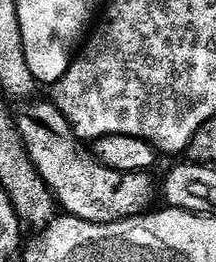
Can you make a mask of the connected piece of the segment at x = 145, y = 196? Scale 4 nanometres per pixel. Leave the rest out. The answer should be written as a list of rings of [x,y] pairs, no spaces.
[[[26,131],[22,139],[36,170],[65,214],[89,223],[115,223],[151,210],[154,183],[147,172],[123,173],[108,169],[97,158],[92,159],[80,151],[73,138],[66,143],[50,143],[50,135],[46,135],[46,131]]]

